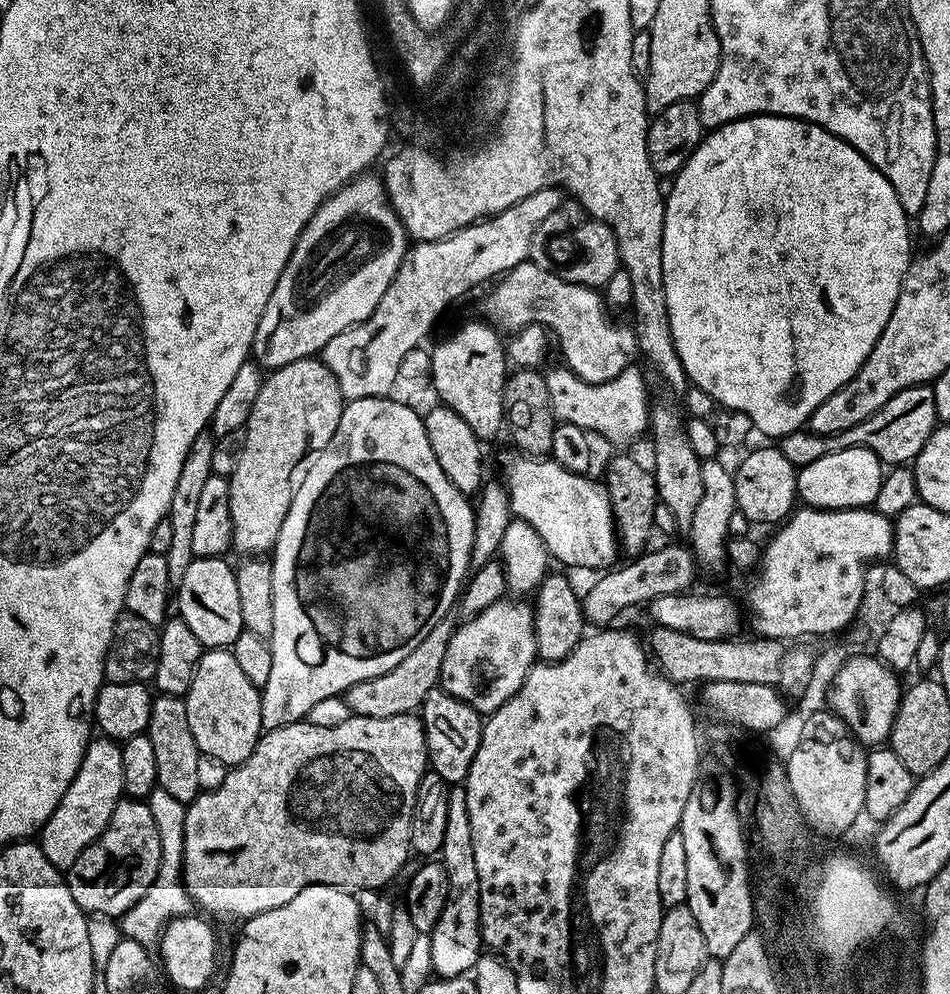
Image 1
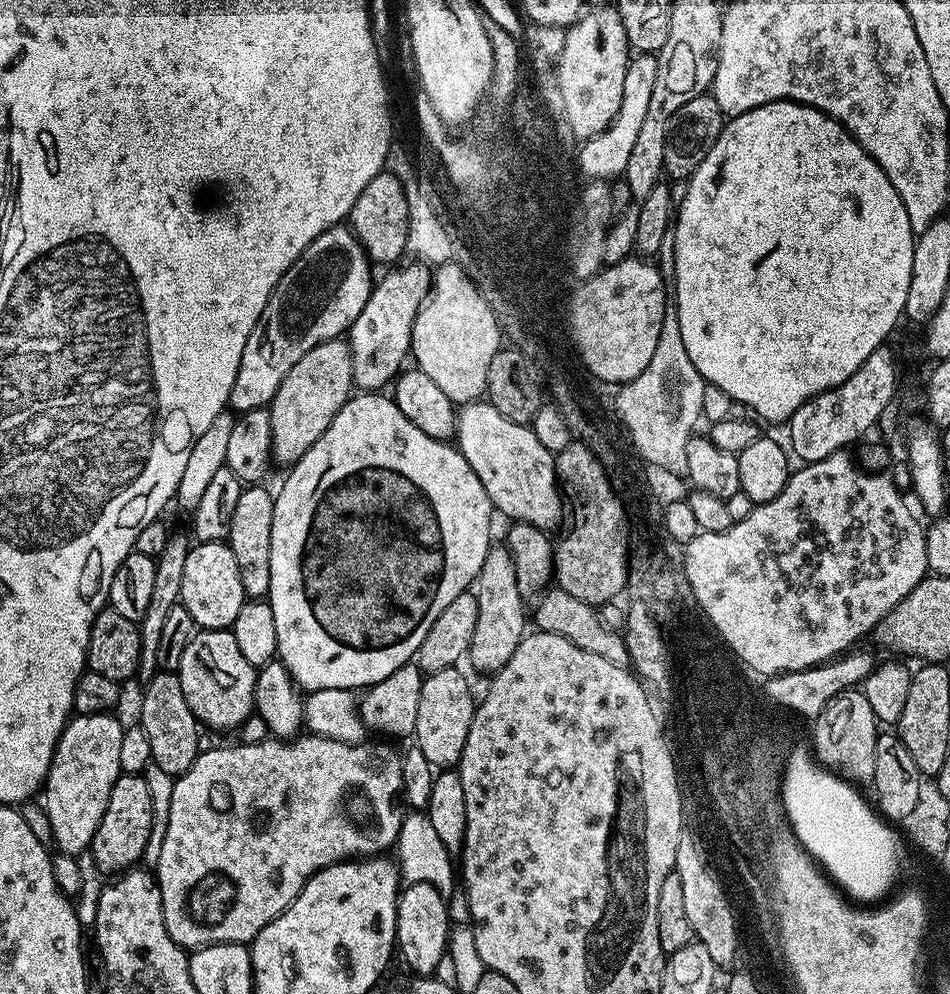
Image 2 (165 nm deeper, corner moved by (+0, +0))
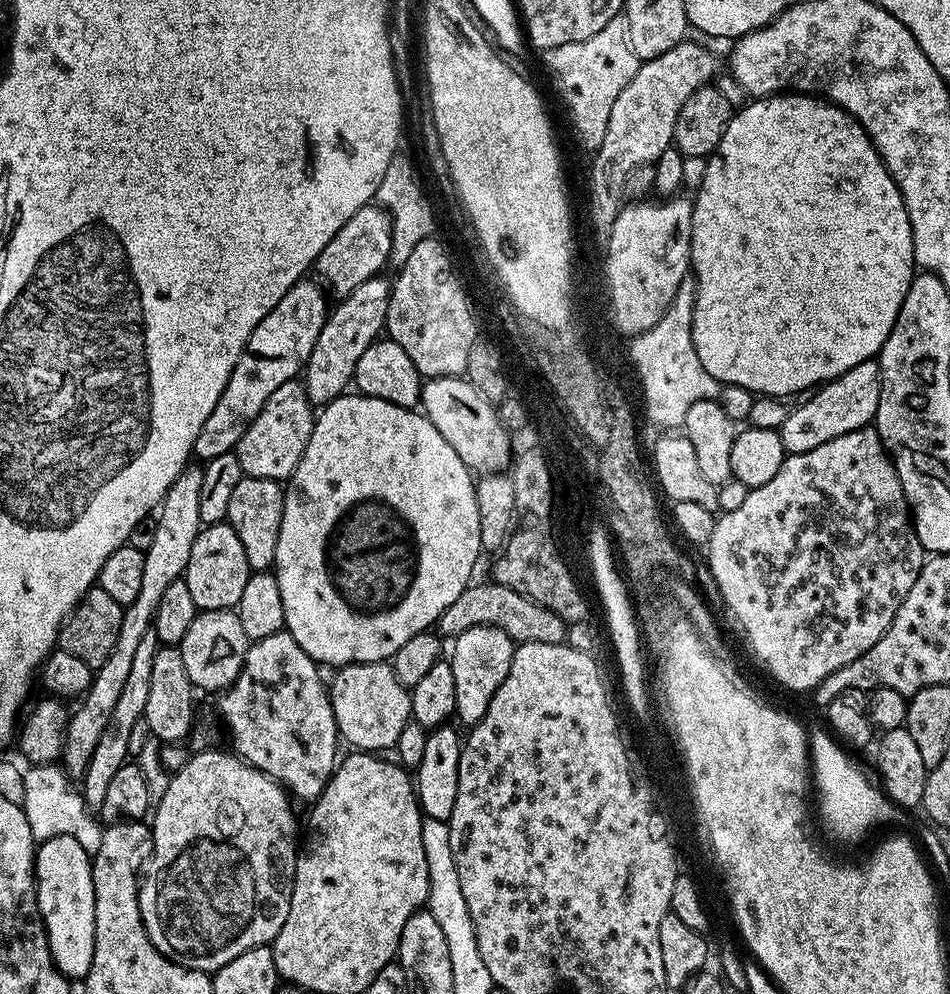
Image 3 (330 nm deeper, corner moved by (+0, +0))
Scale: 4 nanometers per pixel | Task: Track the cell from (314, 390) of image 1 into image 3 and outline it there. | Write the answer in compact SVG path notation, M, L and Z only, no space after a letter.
M383 275L371 276L369 280L362 282L362 286L356 287L349 296L343 297L337 303L340 304L337 308L335 305L329 311L326 322L322 326L322 334L318 334L318 342L314 342L314 350L310 350L310 358L302 369L304 389L313 406L328 404L349 391L356 375L358 358L362 358L362 354L366 354L369 346L385 331L388 323L388 299L392 293L392 286L387 279L385 281L384 279Z

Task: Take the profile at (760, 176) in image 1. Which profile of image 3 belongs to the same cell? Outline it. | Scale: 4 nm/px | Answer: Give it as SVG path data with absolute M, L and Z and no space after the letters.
M777 94L753 99L744 109L737 111L732 121L726 126L726 134L722 134L722 142L718 142L715 152L707 157L705 166L705 177L699 187L695 189L692 200L692 237L690 238L690 254L692 263L690 265L691 275L696 278L696 301L694 302L694 318L692 319L692 337L694 338L694 350L698 350L698 362L706 366L706 374L710 374L721 385L733 384L750 390L756 396L783 396L785 398L795 397L795 392L807 393L817 386L823 386L830 380L838 379L846 374L854 366L862 362L879 357L880 348L886 342L894 322L898 318L898 310L902 310L902 302L910 290L910 282L914 275L914 261L912 258L912 227L910 218L906 214L906 206L894 178L888 173L888 167L884 159L878 154L873 146L872 140L866 134L863 126L855 120L849 112L843 112L840 107L815 94Z

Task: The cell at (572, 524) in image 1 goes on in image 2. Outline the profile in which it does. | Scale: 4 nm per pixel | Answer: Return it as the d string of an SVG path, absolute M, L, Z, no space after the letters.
M473 402L463 405L456 413L456 435L455 443L458 445L461 454L470 462L470 470L478 474L478 482L486 490L493 509L500 512L512 522L538 526L545 530L561 527L566 516L566 500L558 487L558 477L554 463L554 454L538 442L531 427L526 424L519 424L502 414L487 402Z

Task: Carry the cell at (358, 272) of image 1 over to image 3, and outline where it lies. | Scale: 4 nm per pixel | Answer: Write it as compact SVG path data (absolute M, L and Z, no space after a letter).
M305 278L290 286L290 290L282 294L282 302L278 302L278 306L254 326L254 334L250 334L226 382L226 390L222 390L222 398L218 398L214 410L210 410L210 418L202 422L194 449L195 459L200 459L197 461L207 462L218 458L218 454L233 451L242 434L246 434L250 422L258 418L258 410L266 406L266 398L270 398L282 382L290 382L301 375L330 311L325 289L311 279Z

